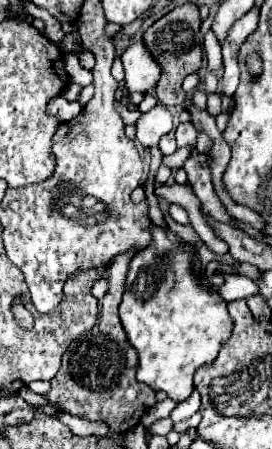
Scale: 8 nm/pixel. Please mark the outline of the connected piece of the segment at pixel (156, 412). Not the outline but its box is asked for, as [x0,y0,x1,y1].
[142,398,176,428]

